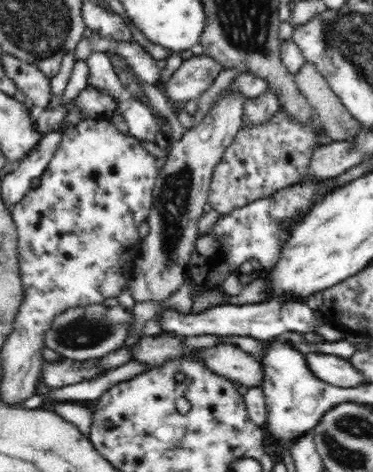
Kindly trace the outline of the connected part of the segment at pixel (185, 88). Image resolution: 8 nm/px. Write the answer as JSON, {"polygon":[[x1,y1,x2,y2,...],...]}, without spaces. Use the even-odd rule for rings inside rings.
{"polygon":[[205,54,193,55,173,71,162,86,162,94,174,102,193,100,213,84,222,69,221,64]]}

